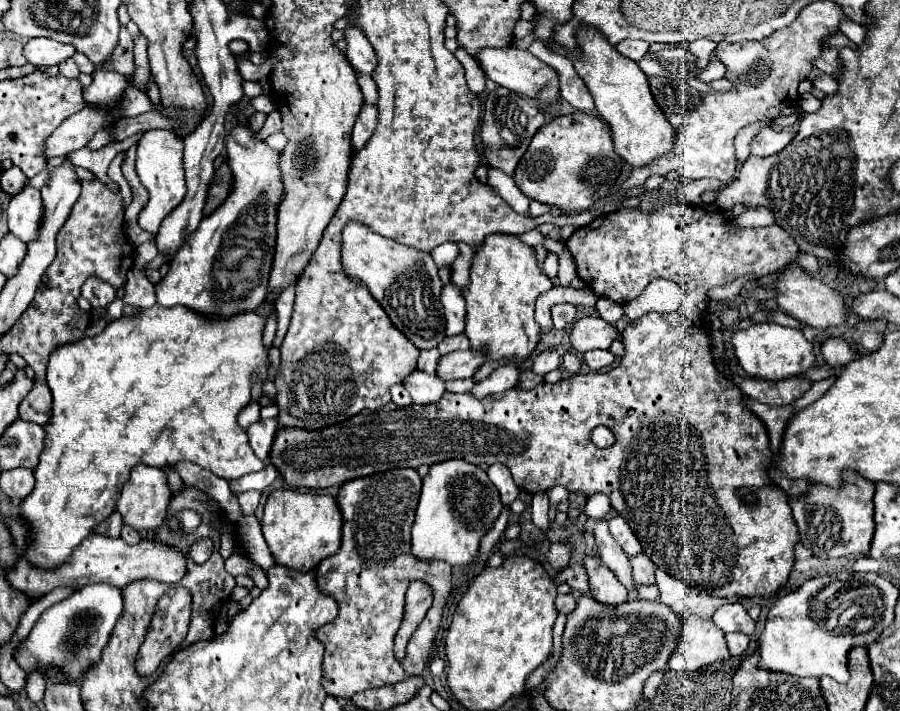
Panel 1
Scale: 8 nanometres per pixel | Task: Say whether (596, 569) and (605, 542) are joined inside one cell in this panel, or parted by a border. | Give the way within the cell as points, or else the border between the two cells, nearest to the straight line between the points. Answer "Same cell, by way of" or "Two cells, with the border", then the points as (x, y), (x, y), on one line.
Two cells, with the border (598, 556), (613, 571), (615, 577), (627, 588), (630, 598)

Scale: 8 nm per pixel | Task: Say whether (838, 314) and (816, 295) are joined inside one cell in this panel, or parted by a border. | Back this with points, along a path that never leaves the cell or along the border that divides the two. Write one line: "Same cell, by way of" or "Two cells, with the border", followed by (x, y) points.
Same cell, by way of (831, 299)

